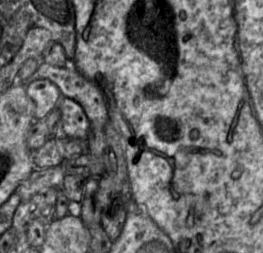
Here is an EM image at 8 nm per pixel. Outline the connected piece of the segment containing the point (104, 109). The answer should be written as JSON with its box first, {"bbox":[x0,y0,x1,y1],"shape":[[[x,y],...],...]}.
{"bbox":[22,63,109,127],"shape":[[[43,63],[26,81],[22,82],[25,86],[39,79],[48,79],[60,90],[62,97],[75,100],[83,108],[92,127],[105,127],[109,120],[108,104],[101,88],[83,76],[75,67],[56,67]]]}

